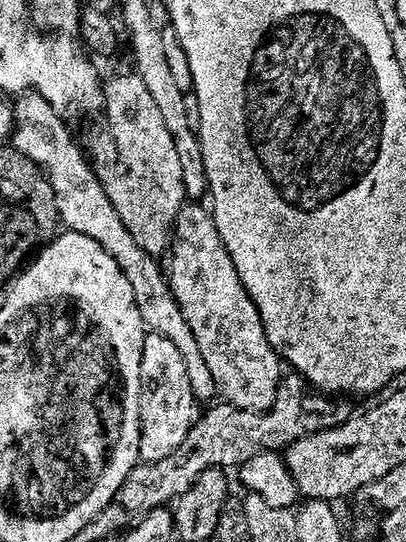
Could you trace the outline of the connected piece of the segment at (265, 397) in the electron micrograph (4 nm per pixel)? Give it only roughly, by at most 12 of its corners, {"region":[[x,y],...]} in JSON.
{"region":[[201,202],[169,288],[220,399],[265,412],[283,361]]}

